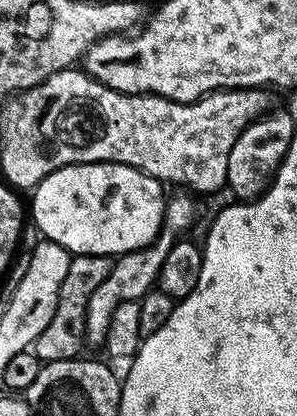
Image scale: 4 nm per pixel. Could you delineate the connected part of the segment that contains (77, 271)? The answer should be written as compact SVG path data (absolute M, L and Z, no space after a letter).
M85 254L84 256L72 256L69 262L69 271L65 274L65 283L61 285L61 294L57 294L57 310L53 313L53 319L49 326L41 330L41 334L35 339L33 351L35 357L43 364L49 362L65 362L74 360L85 348L85 318L89 310L89 298L93 298L97 286L109 278L109 270L113 263L112 257L101 254Z

